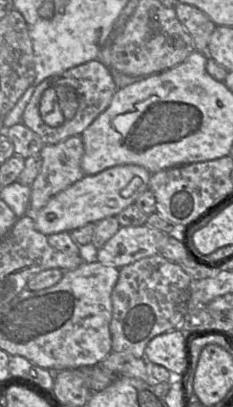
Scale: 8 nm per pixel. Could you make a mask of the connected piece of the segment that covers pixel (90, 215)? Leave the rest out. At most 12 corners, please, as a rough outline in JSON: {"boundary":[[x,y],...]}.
{"boundary":[[117,165],[53,196],[33,213],[48,236],[116,216],[151,173]]}

